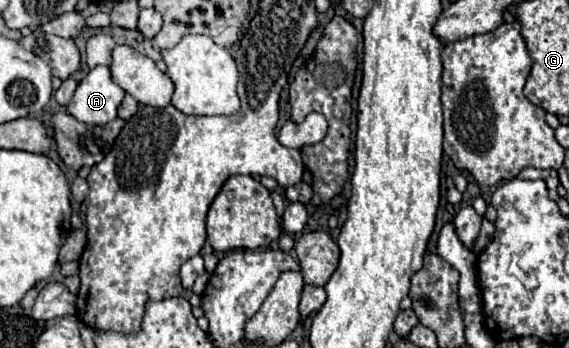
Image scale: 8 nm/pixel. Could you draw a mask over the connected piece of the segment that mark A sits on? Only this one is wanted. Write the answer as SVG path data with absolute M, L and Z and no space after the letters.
M97 65L85 75L83 81L79 81L67 111L83 123L105 125L117 117L117 107L123 97L125 91L111 81L109 67Z

